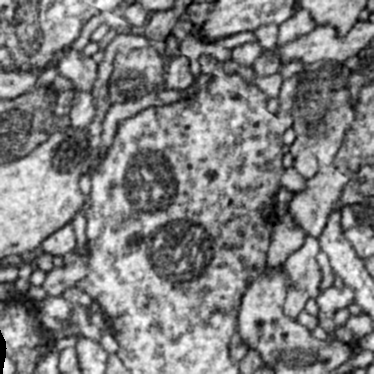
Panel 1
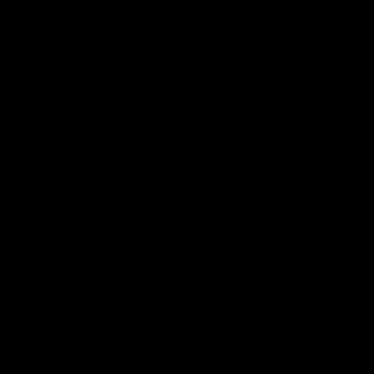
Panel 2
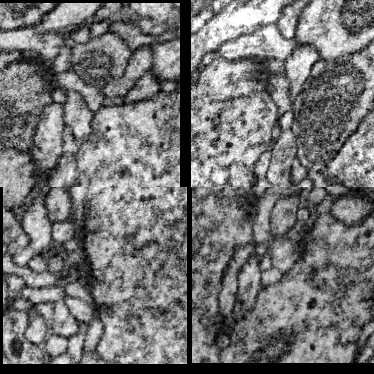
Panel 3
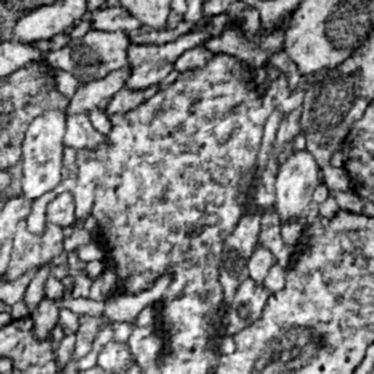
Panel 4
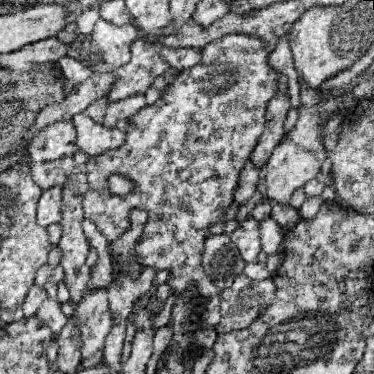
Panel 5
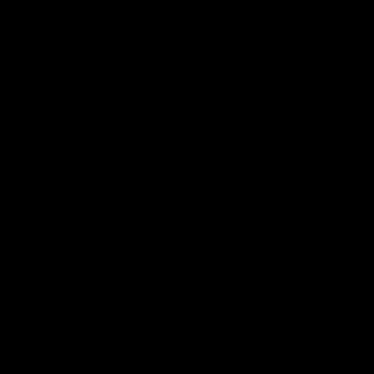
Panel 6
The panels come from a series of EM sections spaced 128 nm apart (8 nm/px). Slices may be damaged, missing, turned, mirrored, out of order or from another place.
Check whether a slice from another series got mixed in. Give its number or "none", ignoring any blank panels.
none

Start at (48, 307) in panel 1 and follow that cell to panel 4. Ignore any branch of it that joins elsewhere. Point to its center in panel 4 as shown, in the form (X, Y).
(69, 321)

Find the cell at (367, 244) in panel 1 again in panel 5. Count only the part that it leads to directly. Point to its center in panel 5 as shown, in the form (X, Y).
(311, 207)

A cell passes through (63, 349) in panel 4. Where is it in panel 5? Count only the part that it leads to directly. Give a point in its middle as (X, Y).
(70, 345)

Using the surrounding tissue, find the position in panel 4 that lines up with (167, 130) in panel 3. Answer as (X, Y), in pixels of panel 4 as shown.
(165, 130)

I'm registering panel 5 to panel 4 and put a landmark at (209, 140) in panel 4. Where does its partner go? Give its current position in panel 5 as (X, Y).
(200, 143)

